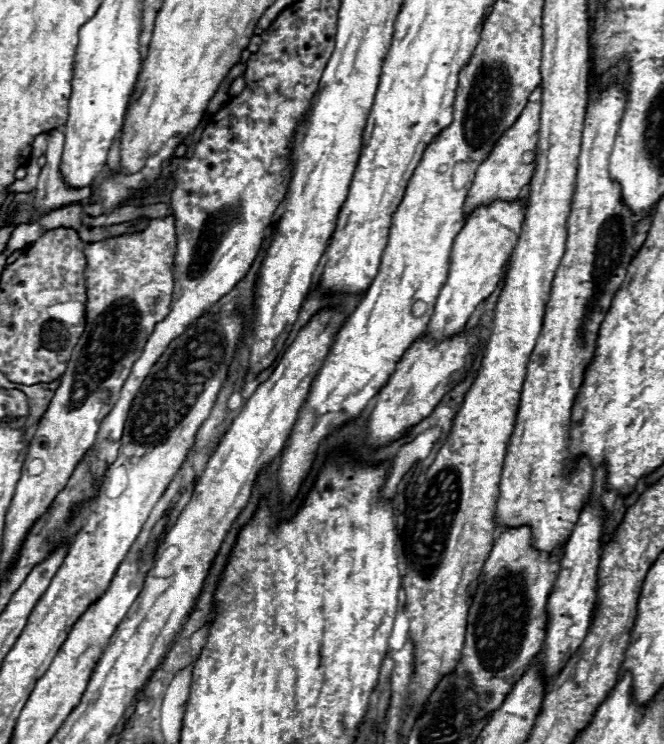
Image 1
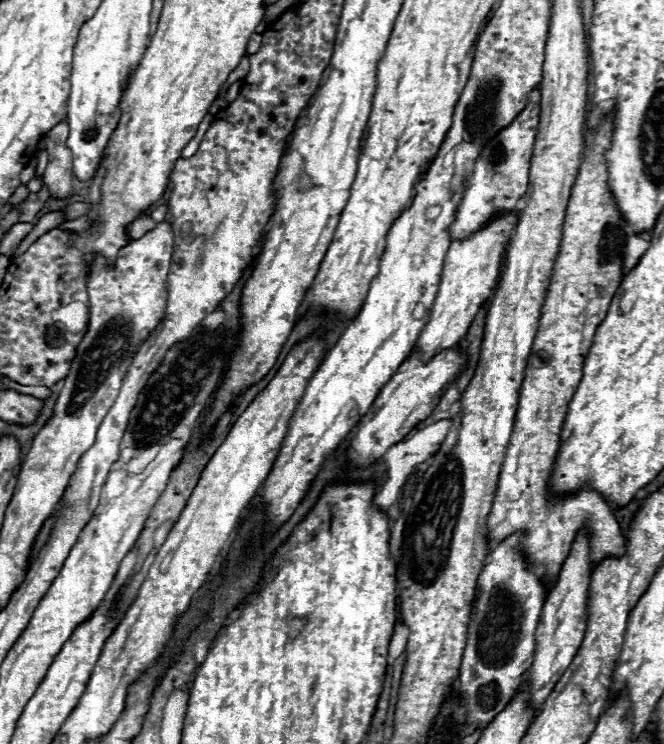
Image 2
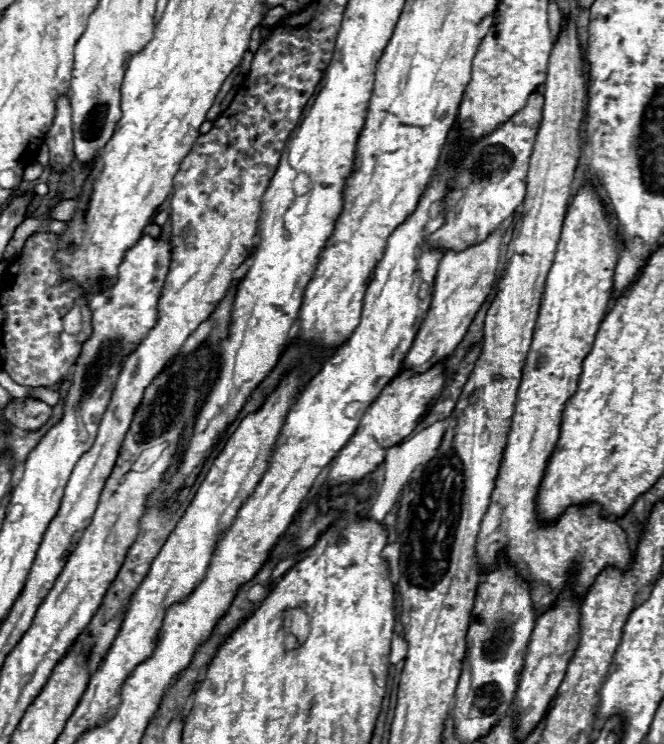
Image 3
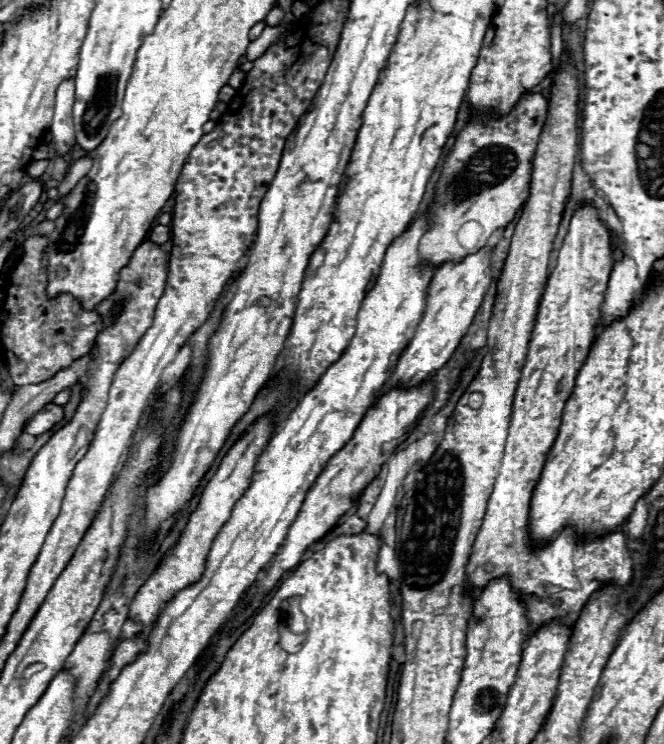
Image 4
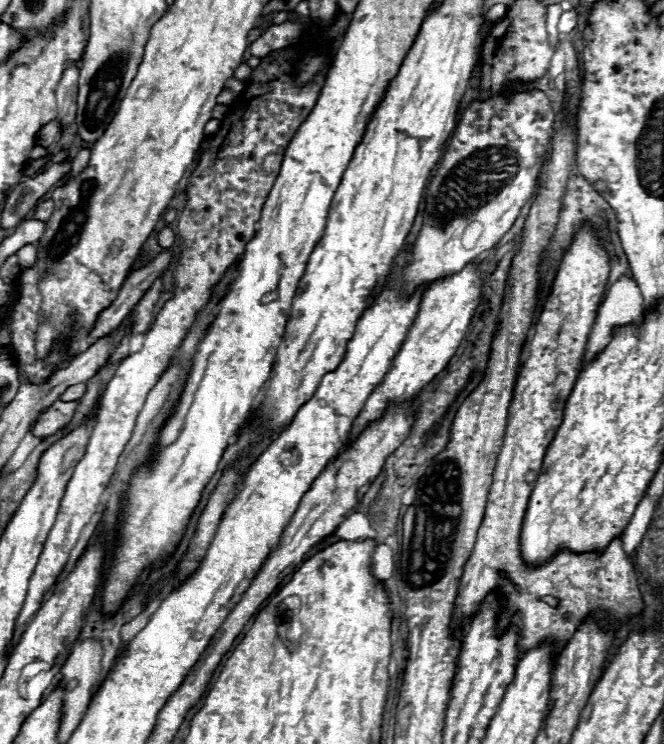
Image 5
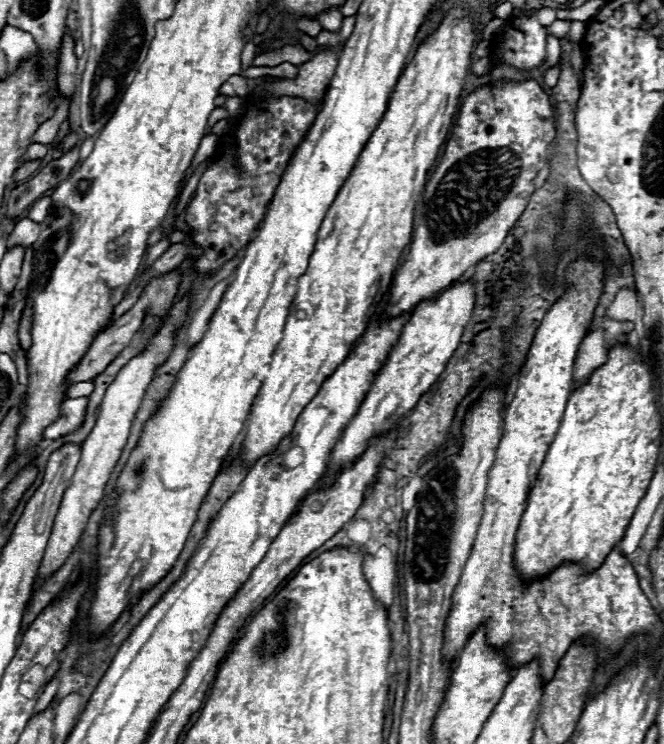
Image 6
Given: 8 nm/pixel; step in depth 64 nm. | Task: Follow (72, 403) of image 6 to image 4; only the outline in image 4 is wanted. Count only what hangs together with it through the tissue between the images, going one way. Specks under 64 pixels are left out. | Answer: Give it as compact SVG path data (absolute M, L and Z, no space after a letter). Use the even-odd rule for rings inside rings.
M48 404L48 406L44 406L28 424L26 424L26 428L24 428L24 432L28 432L28 434L34 434L34 436L38 436L38 434L44 434L44 432L48 432L48 430L52 430L58 422L62 422L64 420L64 406L58 406L58 404Z

